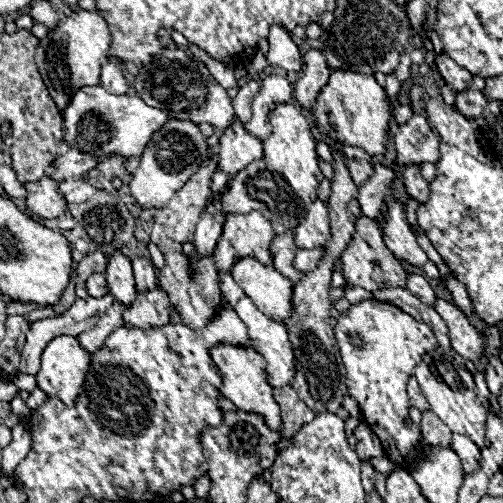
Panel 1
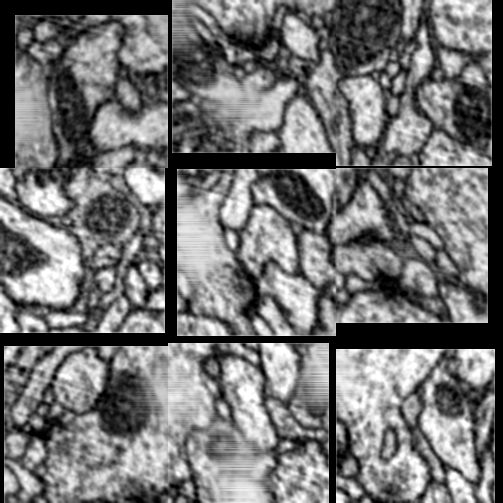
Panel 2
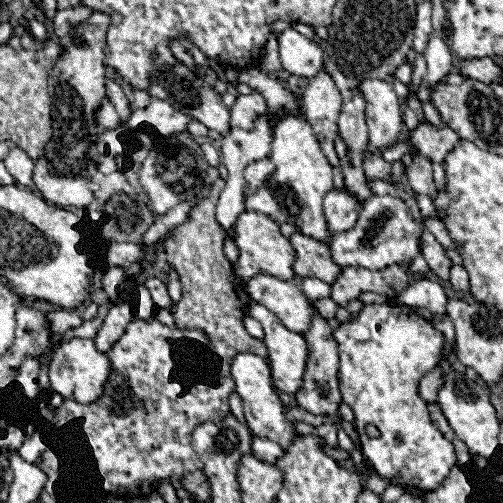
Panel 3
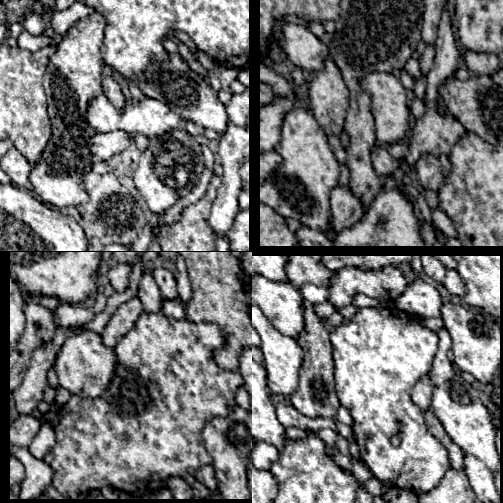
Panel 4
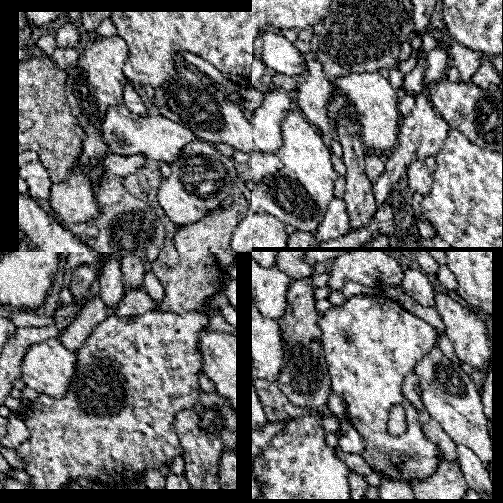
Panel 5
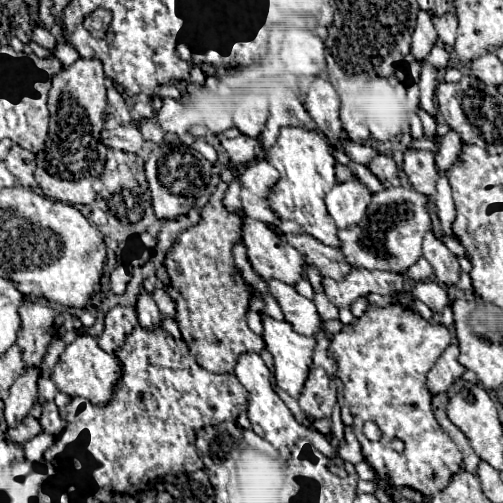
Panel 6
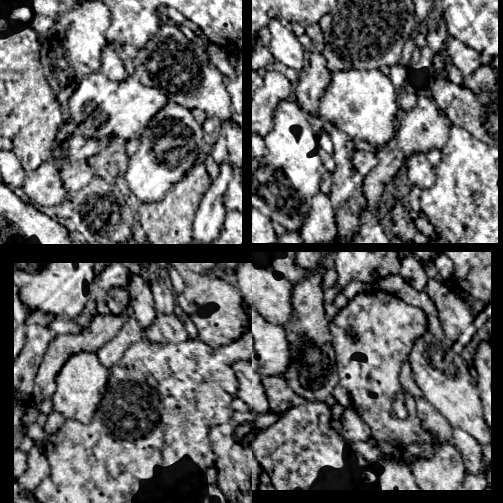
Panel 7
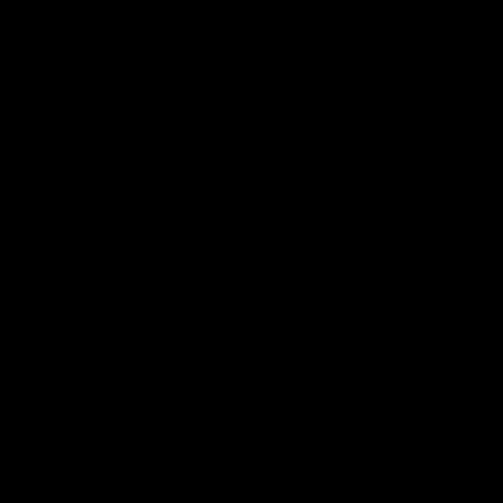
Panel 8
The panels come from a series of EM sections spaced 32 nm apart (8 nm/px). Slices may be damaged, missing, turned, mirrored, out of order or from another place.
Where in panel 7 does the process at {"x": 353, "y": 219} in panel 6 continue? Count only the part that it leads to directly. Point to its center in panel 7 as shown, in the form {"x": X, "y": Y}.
{"x": 321, "y": 227}

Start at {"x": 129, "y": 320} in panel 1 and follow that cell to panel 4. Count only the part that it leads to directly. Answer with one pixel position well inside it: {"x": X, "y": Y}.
{"x": 172, "y": 309}

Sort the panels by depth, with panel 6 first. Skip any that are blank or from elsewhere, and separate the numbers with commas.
6, 3, 4, 2, 5, 7, 1

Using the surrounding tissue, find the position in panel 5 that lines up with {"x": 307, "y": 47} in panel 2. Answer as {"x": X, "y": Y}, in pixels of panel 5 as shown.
{"x": 294, "y": 63}

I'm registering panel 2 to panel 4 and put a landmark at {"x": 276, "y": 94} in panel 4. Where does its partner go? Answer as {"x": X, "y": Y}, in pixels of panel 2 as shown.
{"x": 278, "y": 82}

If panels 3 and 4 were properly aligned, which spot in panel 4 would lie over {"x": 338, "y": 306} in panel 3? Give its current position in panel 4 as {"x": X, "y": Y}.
{"x": 334, "y": 310}

